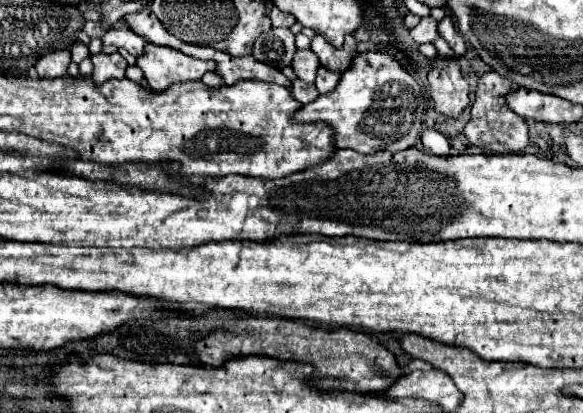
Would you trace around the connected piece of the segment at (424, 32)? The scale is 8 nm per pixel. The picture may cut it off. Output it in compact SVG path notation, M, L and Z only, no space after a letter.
M423 17L417 27L409 29L409 35L415 43L433 43L437 35L437 21L433 17Z

